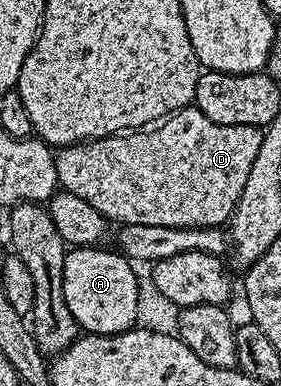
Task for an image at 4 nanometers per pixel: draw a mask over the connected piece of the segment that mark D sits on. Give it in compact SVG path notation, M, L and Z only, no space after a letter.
M191 105L182 108L181 111L174 112L173 115L161 120L161 122L151 126L149 129L135 129L125 133L109 135L103 139L87 139L85 143L73 143L70 147L61 148L54 157L56 161L56 173L58 174L58 185L63 191L76 193L76 197L84 197L84 201L88 201L88 205L92 205L92 209L96 209L107 221L114 222L115 219L115 224L118 225L131 223L132 225L168 225L169 227L222 227L229 220L230 216L234 214L234 206L240 201L240 193L244 193L244 185L248 185L248 173L252 173L252 161L256 161L256 153L260 153L263 134L263 128L253 127L252 125L216 125L216 121L208 121L208 117L204 117L204 113L200 113L198 107Z

